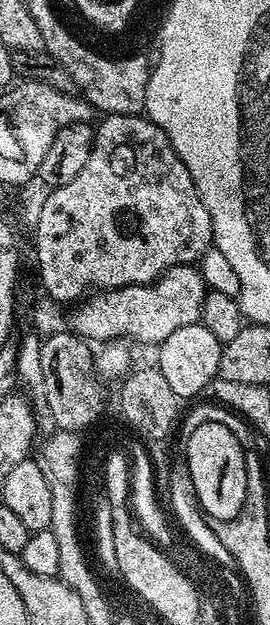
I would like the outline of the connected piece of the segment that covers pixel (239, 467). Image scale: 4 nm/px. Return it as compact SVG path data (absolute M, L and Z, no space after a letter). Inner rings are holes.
M203 421L187 437L187 454L185 460L198 506L211 521L229 521L238 515L245 503L246 471L245 459L248 454L243 450L239 437L223 421Z

